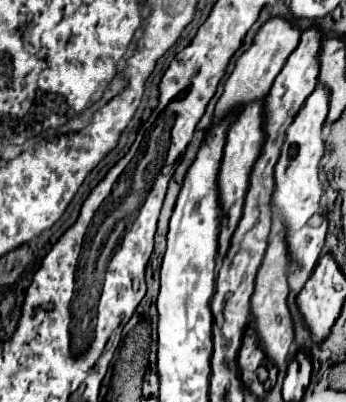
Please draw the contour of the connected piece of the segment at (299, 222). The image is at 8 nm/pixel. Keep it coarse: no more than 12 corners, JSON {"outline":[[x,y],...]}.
{"outline":[[318,84],[290,124],[276,176],[290,260],[306,270],[324,248]]}

